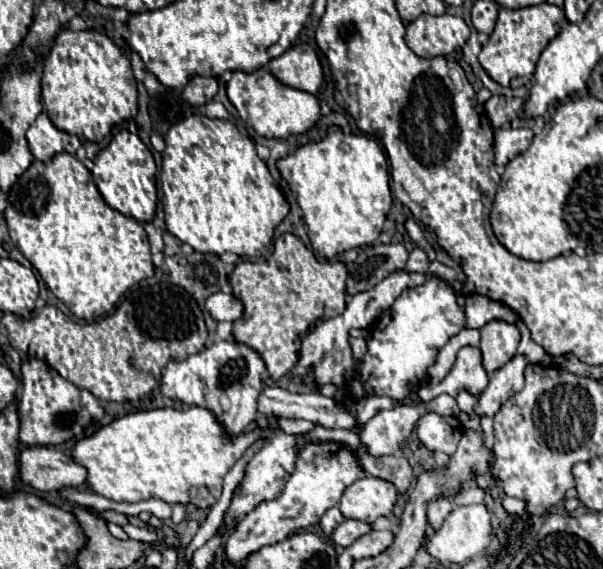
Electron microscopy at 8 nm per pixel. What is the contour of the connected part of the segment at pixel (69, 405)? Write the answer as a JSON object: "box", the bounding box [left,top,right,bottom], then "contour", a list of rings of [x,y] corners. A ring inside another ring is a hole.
{"box":[19,359,103,445],"contour":[[[27,359],[23,363],[23,391],[19,395],[19,415],[23,445],[59,445],[71,437],[83,437],[85,429],[99,423],[103,407],[85,389],[77,389],[43,361]]]}

